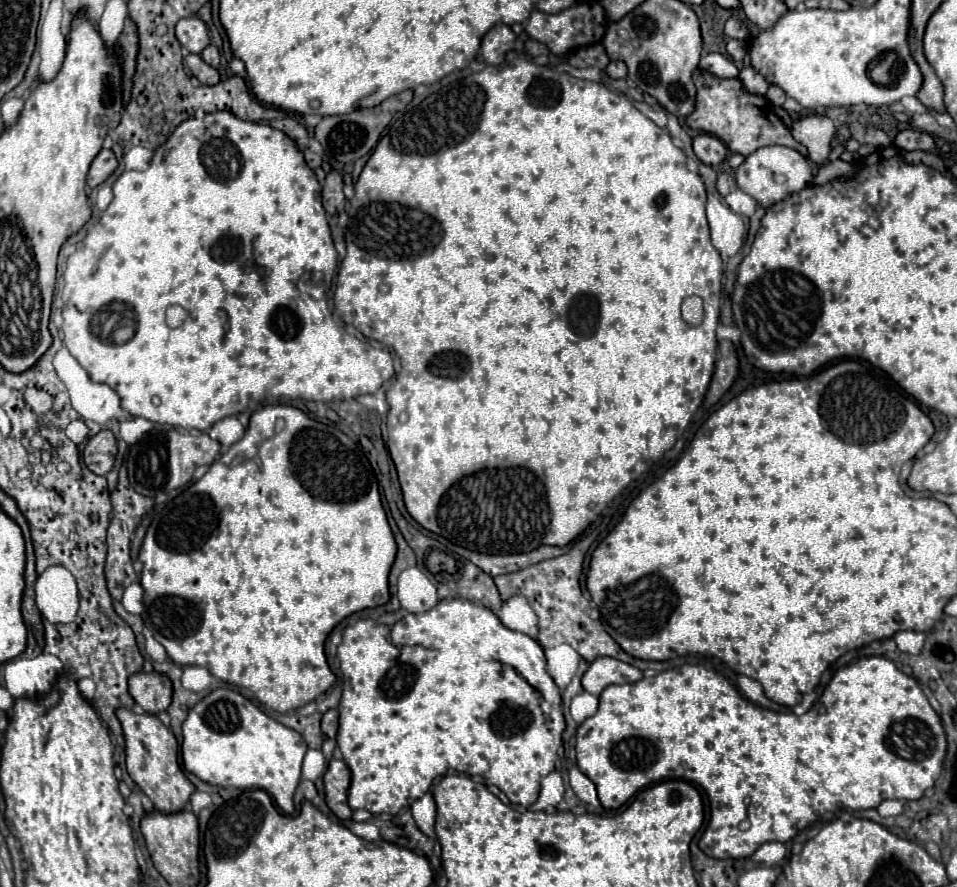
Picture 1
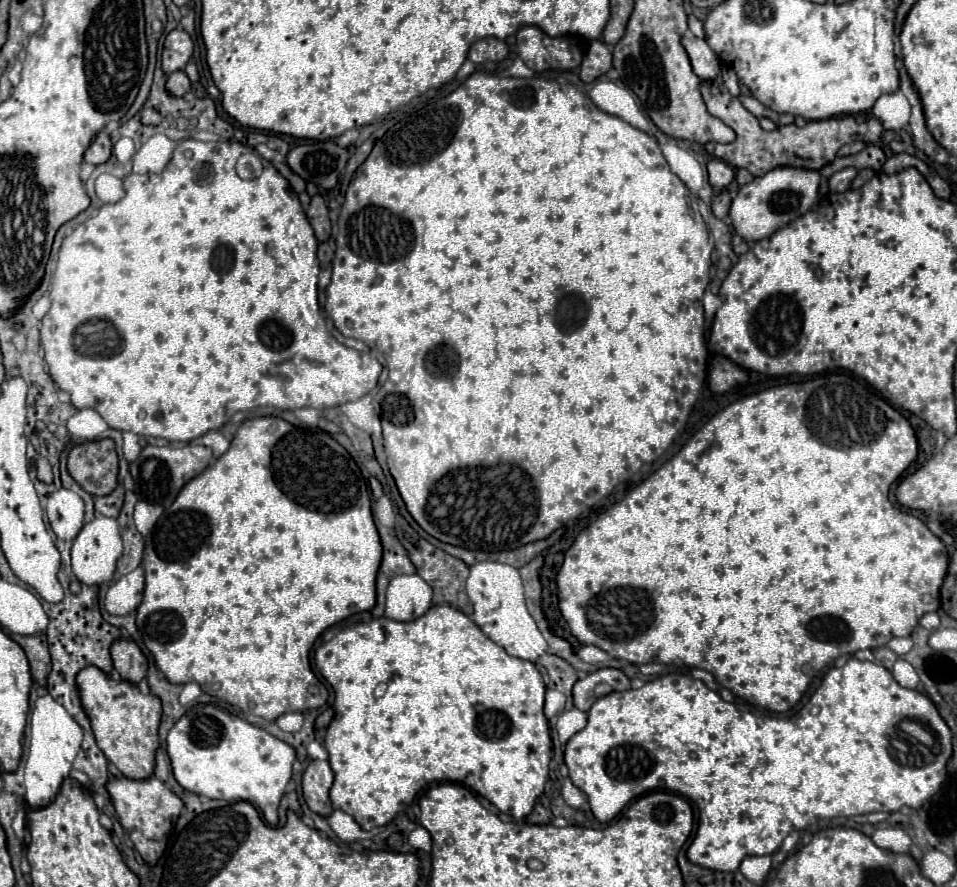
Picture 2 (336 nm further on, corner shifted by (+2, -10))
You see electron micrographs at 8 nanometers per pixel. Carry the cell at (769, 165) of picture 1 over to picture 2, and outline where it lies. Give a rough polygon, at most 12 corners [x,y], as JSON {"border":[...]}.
{"border":[[781,166],[741,186],[729,210],[747,242],[817,202],[817,170]]}

